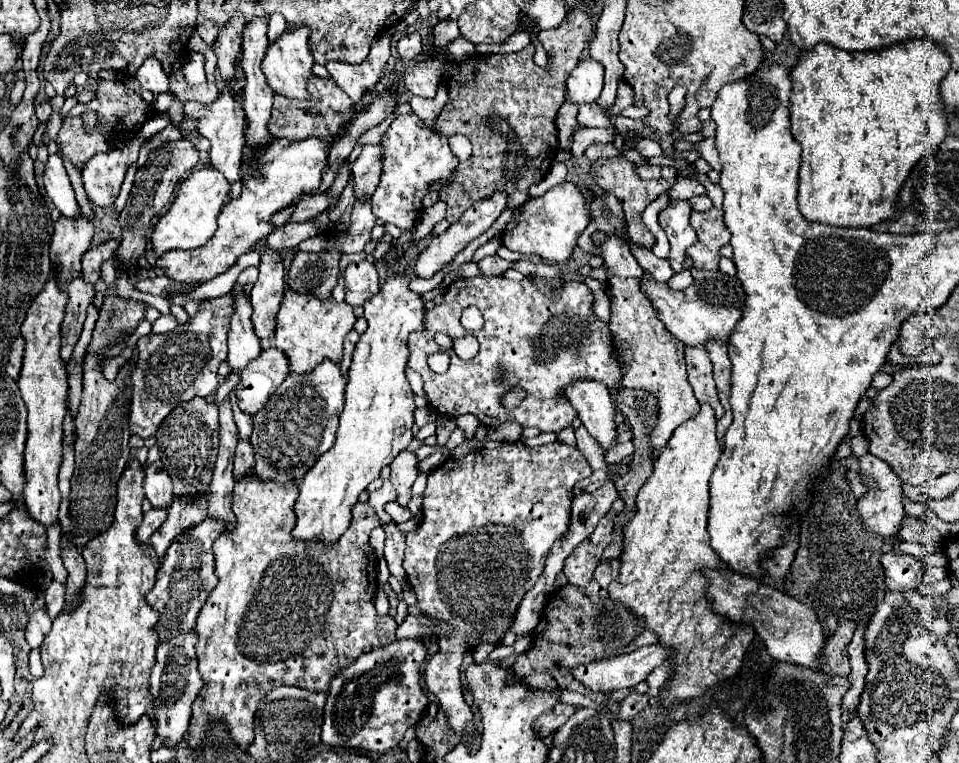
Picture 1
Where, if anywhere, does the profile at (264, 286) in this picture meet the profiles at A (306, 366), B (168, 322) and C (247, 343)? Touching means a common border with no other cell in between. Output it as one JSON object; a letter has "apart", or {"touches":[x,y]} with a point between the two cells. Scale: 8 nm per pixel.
{"A":{"touches":[277,313]},"B":"apart","C":{"touches":[252,320]}}

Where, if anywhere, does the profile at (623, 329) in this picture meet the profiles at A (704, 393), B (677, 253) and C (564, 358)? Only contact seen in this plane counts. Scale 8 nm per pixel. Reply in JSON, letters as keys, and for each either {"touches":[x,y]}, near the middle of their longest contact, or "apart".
{"A":{"touches":[687,377]},"B":"apart","C":{"touches":[614,354]}}

